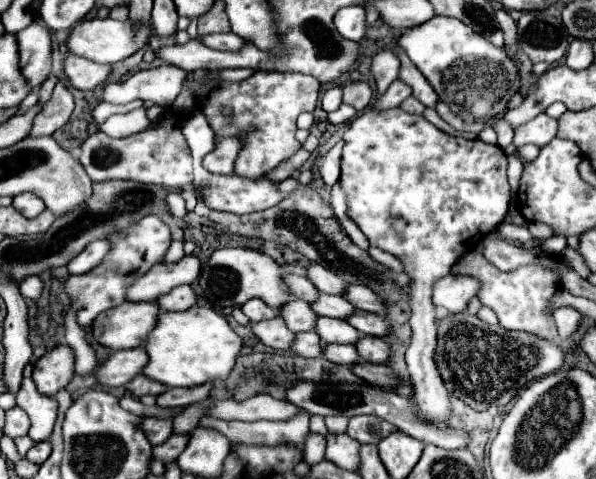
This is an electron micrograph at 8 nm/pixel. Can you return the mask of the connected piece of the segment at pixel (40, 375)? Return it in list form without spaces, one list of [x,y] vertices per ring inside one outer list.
[[[56,346],[48,350],[32,370],[32,380],[40,394],[56,396],[74,374],[74,354],[70,346]]]

